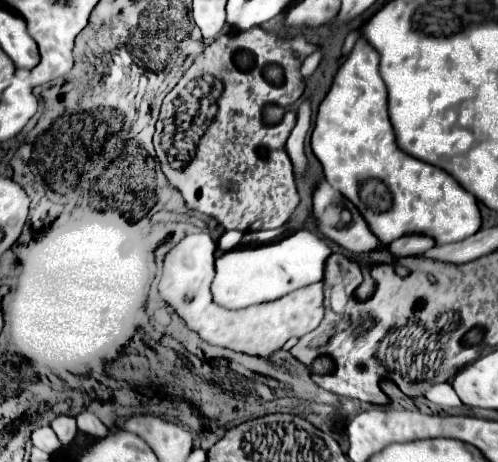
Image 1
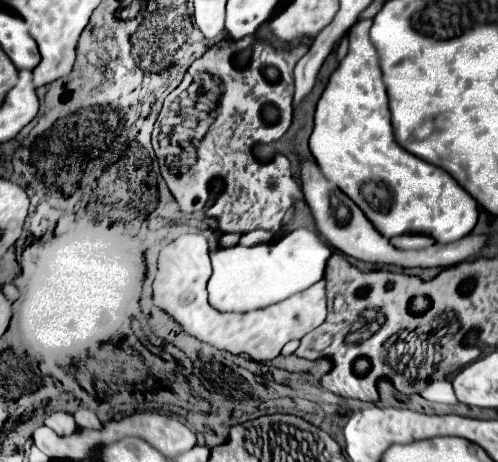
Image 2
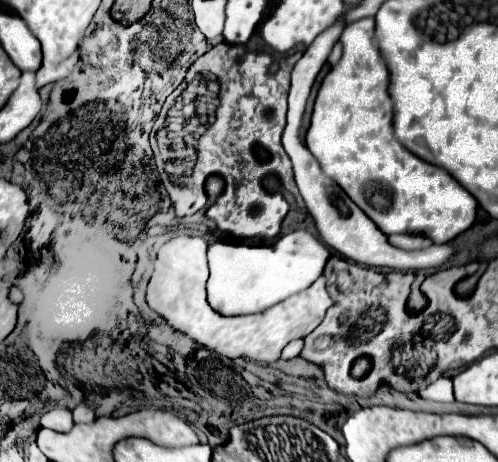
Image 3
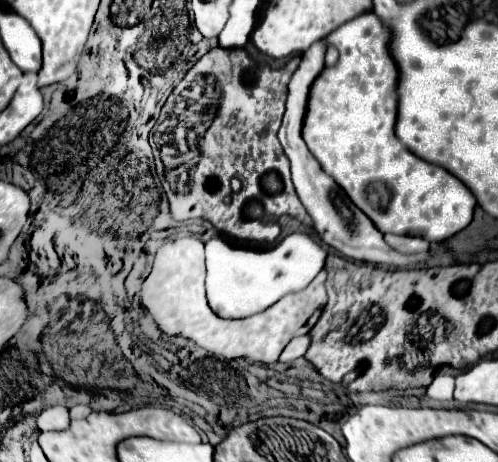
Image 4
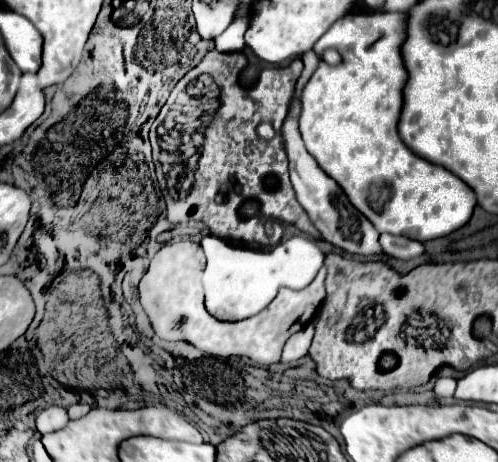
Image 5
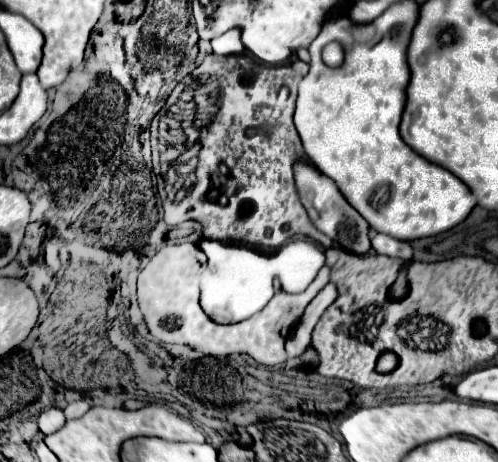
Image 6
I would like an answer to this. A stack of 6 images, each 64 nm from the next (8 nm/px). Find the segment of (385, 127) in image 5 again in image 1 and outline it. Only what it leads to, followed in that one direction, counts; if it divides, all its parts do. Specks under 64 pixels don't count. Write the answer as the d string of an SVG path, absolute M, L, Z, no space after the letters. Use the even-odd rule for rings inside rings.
M358 42L348 60L340 66L330 92L318 108L316 126L312 132L312 152L322 162L328 184L360 210L360 214L368 222L368 228L382 244L390 244L406 234L426 234L432 236L438 246L442 246L460 242L476 234L482 224L476 198L468 190L464 190L448 172L430 166L418 158L412 158L396 146L394 130L388 118L386 84L378 72L378 64L380 54L372 46Z

